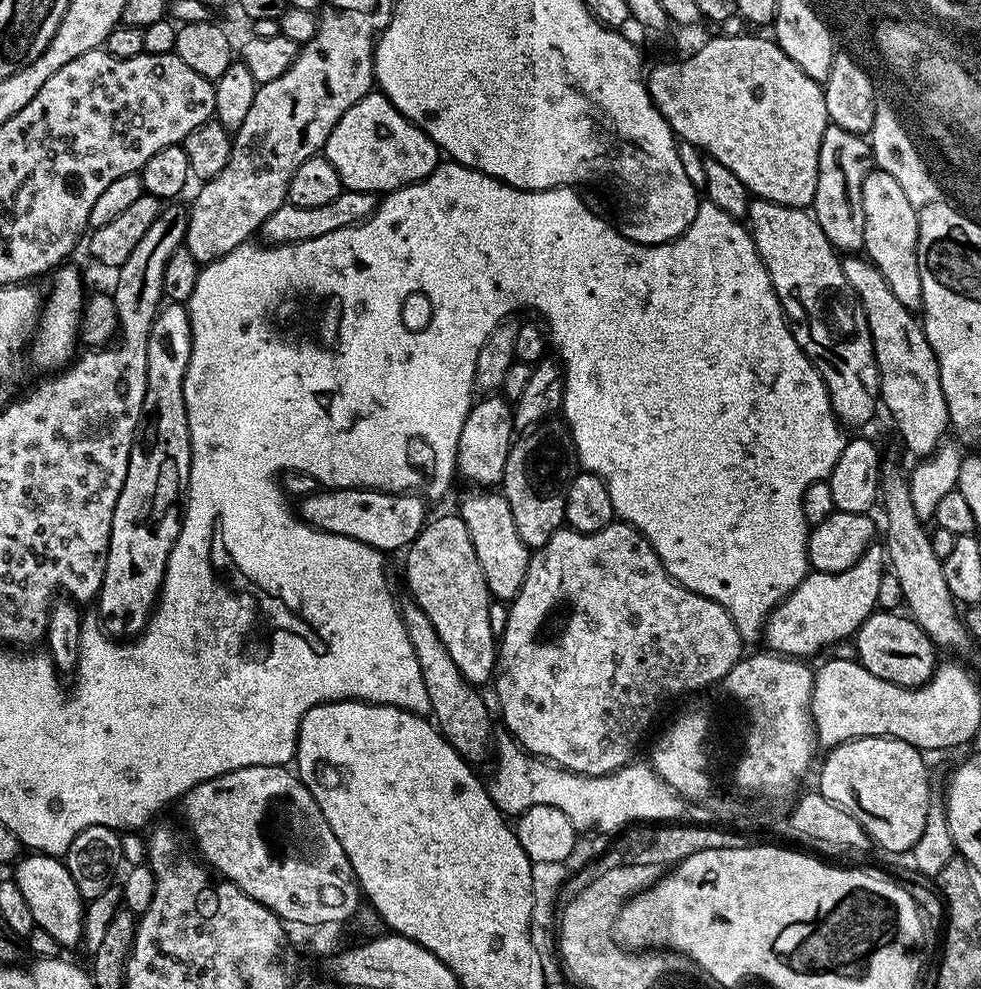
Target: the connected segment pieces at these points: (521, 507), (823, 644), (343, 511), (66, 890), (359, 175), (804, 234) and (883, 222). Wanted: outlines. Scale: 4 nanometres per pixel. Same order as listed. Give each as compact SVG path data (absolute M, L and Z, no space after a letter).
M556 422L537 424L513 443L502 481L502 495L510 506L510 514L514 514L518 538L530 550L541 548L559 528L565 527L566 494L578 471L572 433L563 423L552 423Z
M874 542L864 557L841 572L809 571L797 588L773 608L764 624L762 640L771 651L781 656L809 658L815 652L855 637L866 618L877 611L878 585L886 571L886 548Z
M333 488L331 490L317 490L313 496L303 497L299 504L298 515L305 524L309 524L320 532L333 532L339 536L368 544L385 554L396 552L399 548L400 551L407 549L426 523L425 501L415 494L406 492L382 492L374 488Z
M43 854L26 856L15 865L17 868L14 879L18 890L22 890L22 895L26 897L26 906L30 906L33 925L48 931L58 941L61 949L68 950L75 944L77 947L84 939L86 901L81 896L78 886L74 886L74 878L70 878L70 870L64 865L63 859L54 856Z
M379 90L364 96L330 130L322 155L338 170L341 185L347 190L387 194L427 176L441 163L442 153L421 128L412 124Z
M756 198L749 203L746 224L752 233L758 254L766 266L780 308L791 327L792 337L818 370L837 421L848 430L870 423L872 415L876 412L876 404L878 408L881 403L880 371L874 358L874 342L864 308L850 282L846 282L844 265L837 249L832 247L830 238L822 234L822 226L818 226L815 215L803 208L791 208Z
M873 167L862 182L862 214L866 214L863 251L886 278L894 298L910 310L922 305L922 274L918 274L919 211L906 198L902 185L885 170Z

